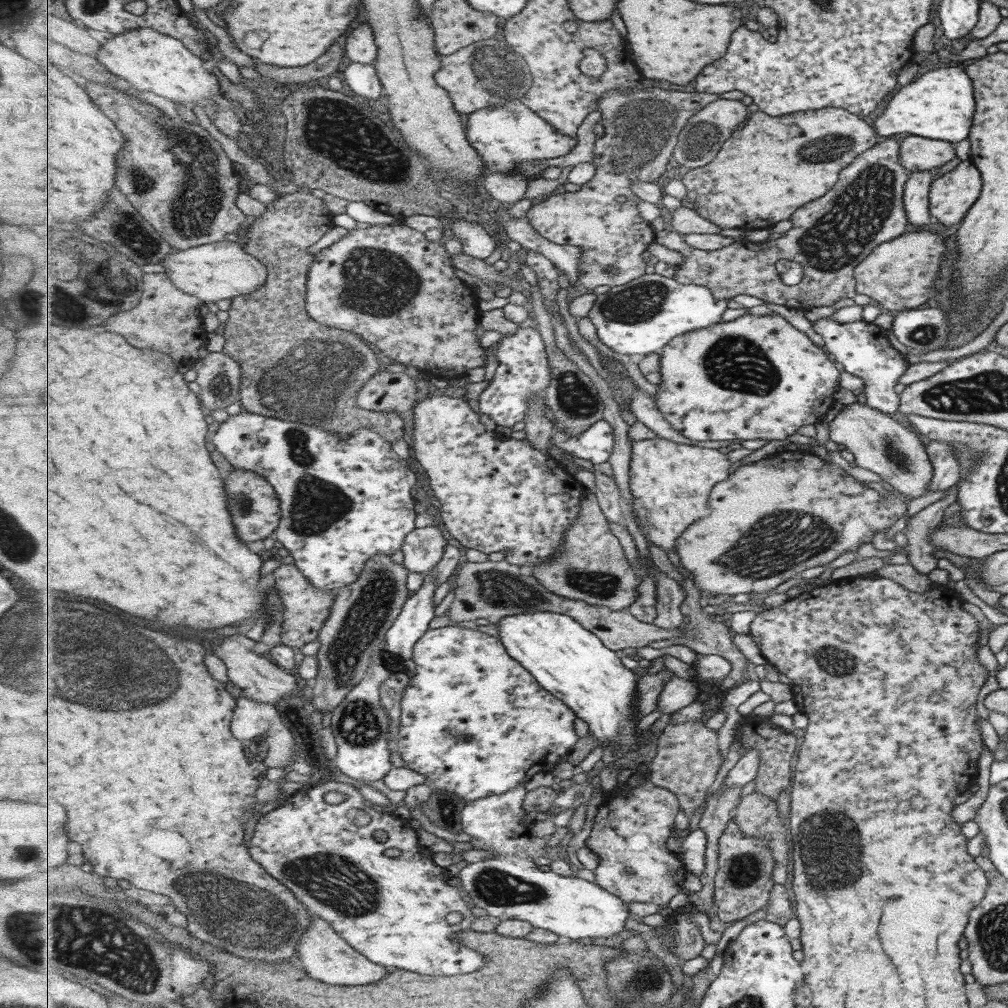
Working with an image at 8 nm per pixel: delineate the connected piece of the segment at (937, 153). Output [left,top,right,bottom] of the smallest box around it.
[899,135,957,175]

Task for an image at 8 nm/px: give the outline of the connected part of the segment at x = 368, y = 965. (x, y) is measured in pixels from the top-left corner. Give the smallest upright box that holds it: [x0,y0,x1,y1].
[298,915,392,987]

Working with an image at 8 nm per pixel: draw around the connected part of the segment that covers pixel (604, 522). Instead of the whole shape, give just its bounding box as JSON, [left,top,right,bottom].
[528,494,642,610]

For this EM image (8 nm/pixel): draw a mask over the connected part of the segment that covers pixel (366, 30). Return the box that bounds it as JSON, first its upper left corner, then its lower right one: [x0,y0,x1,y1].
[346,21,380,63]

